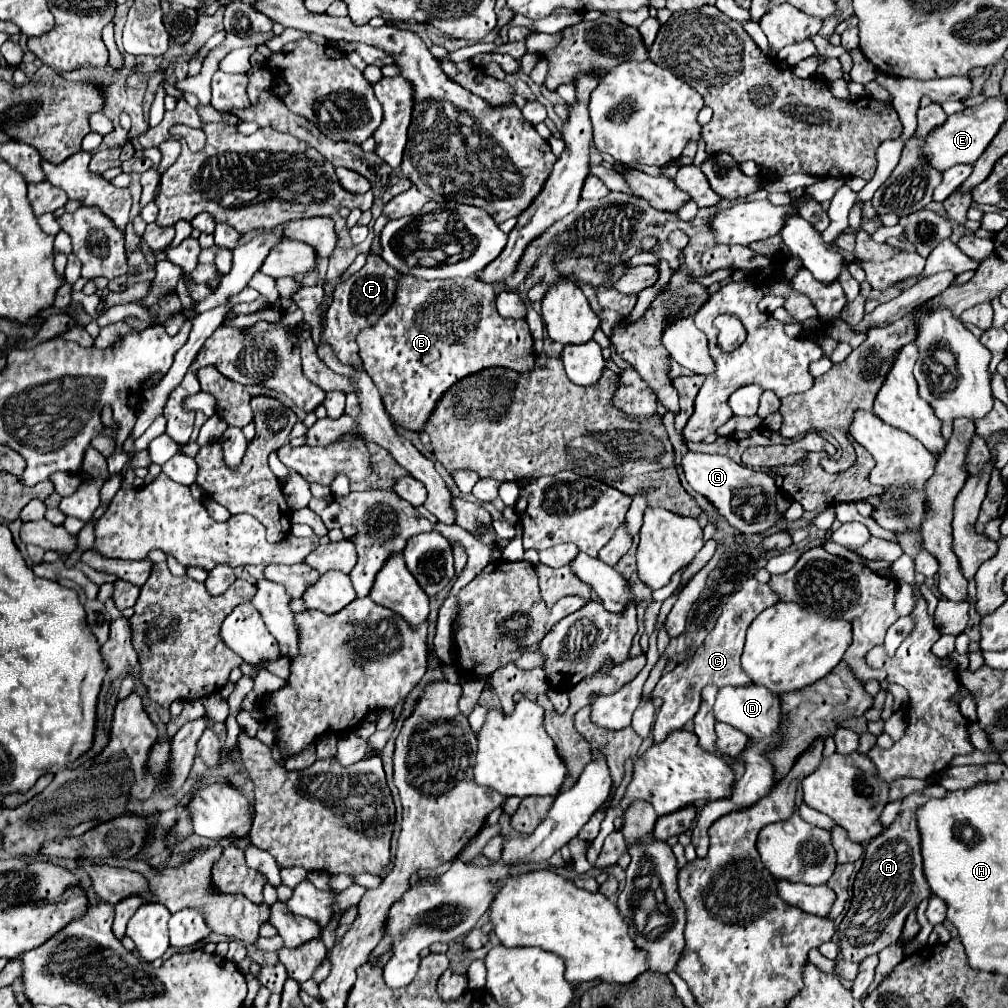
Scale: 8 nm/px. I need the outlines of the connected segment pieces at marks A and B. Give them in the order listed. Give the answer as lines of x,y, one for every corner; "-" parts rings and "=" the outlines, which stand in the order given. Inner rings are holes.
940,785
916,791
902,801
898,819
874,841
870,841
860,873
854,881
854,897
850,909
838,927
840,953
846,961
862,963
868,955
880,953
902,937
902,927
910,911
914,911
924,897
930,895
928,881
922,873
922,849
916,811
932,797
944,797
946,789
=
400,275
398,279
398,293
394,297
394,305
384,313
382,321
378,321
378,325
372,325
370,329
362,329
362,333
358,333
356,337
356,343
358,343
358,355
364,363
364,369
368,371
368,375
372,377
376,389
380,391
382,395
382,403
384,403
384,409
386,413
392,417
392,421
408,431
416,431
416,433
422,433
424,431
424,425
434,409
434,405
438,405
438,401
442,399
442,393
446,393
446,389
450,389
450,385
458,383
462,377
468,377
468,375
474,375
482,369
488,369
488,367
504,367
504,369
512,369
512,371
518,371
518,373
528,373
530,369
534,369
534,339
530,335
530,329
528,329
528,323
526,319
504,319
500,317
496,305
494,305
494,297
496,297
496,289
494,285
490,283
484,283
480,281
478,277
466,277
466,281
460,281
460,279
446,279
446,281
426,281
426,279
420,279
420,277
408,277
408,275

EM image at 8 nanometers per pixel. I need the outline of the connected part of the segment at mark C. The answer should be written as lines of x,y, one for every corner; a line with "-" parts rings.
748,579
742,585
742,589
730,597
722,615
717,619
716,627
710,631
704,645
694,653
694,657
676,665
668,675
664,675
658,681
658,685
654,689
654,697
662,697
664,705
660,707
660,713
658,713
654,729
652,729
654,743
664,741
668,733
682,729
696,715
696,711
700,707
702,687
706,687
706,685
718,685
718,687
750,685
750,677
740,667
744,635
746,635
746,629
750,627
750,623
754,621
754,617
758,617
764,609
768,609
770,605
778,603
778,601
780,601
778,593
774,593
768,585
758,583
756,579

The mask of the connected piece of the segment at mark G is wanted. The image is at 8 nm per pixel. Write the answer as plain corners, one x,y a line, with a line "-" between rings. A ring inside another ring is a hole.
688,451
686,457
682,459
682,469
690,487
702,497
706,497
708,503
716,507
718,515
724,517
742,535
764,533
782,519
776,507
778,485
768,473
738,465
724,455
706,455
706,453
692,453
692,451
-
736,489
746,489
746,493
734,493
-
732,497
734,497
734,503
732,503

